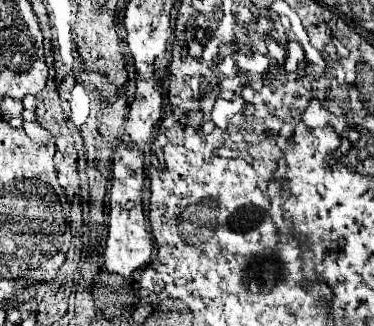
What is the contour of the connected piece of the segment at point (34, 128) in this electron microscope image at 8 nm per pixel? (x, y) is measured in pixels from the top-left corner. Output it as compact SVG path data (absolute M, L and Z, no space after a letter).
M24 123L22 127L24 127L24 131L28 133L28 137L30 137L32 141L36 141L36 143L46 145L46 143L50 143L50 141L54 139L54 135L52 135L50 131L46 131L40 123Z

